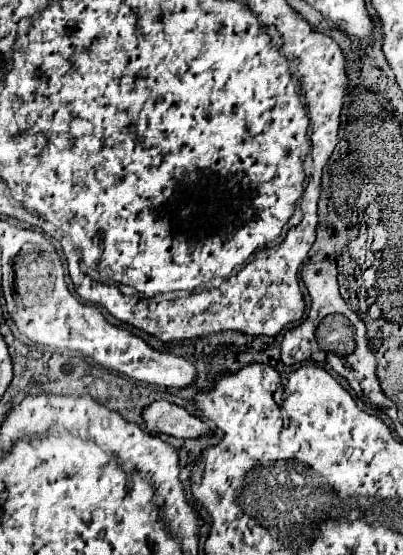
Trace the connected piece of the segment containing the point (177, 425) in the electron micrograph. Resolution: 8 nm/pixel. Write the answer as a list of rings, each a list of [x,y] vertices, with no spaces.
[[[158,400],[144,410],[144,422],[154,434],[170,434],[174,438],[202,438],[210,436],[212,430],[194,414],[186,412],[182,406]]]

